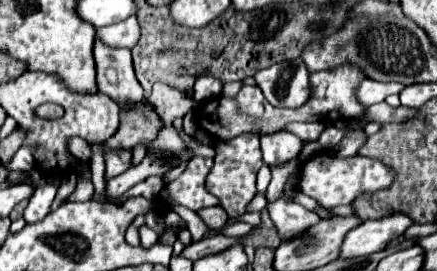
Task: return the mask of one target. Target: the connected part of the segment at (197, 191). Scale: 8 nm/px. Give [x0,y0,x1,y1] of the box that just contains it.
[156,156,218,216]

